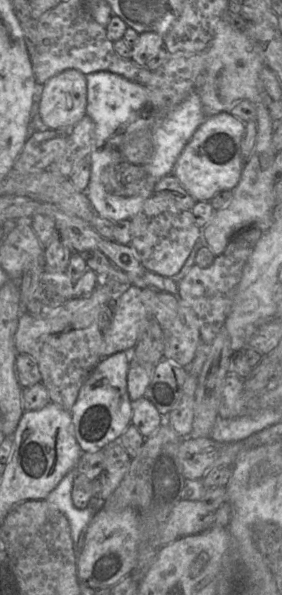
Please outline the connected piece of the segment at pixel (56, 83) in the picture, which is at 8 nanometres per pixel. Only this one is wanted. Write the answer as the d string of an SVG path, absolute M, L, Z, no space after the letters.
M76 69L64 70L44 85L39 114L50 130L70 130L85 115L87 108L86 75Z

